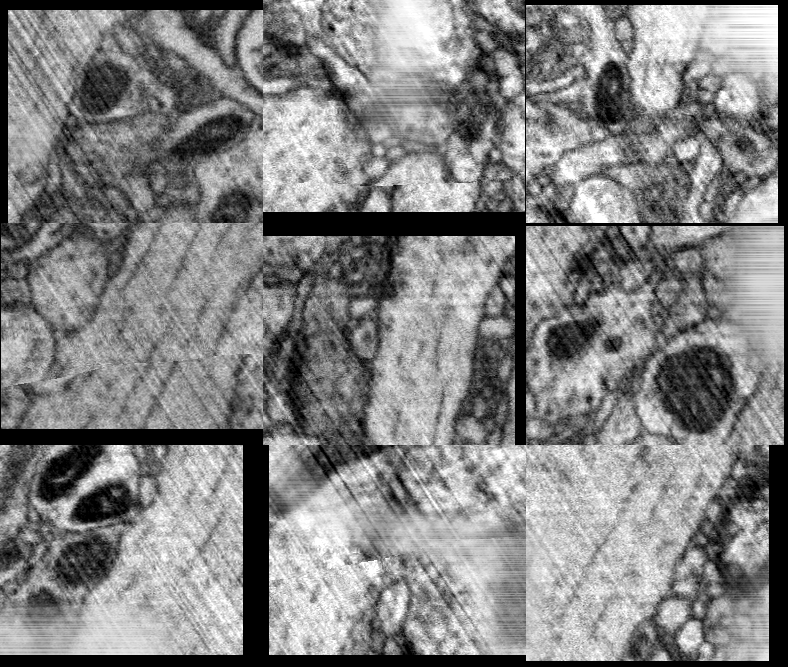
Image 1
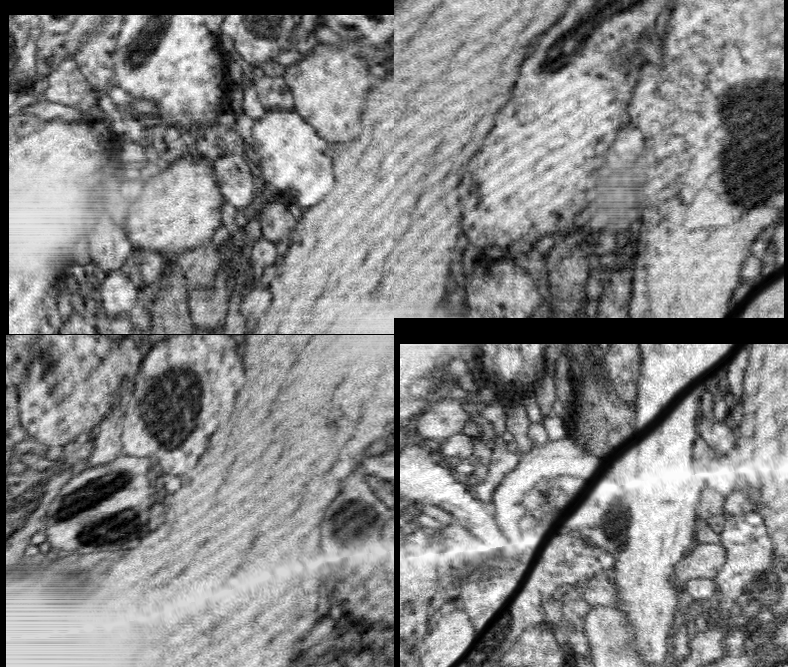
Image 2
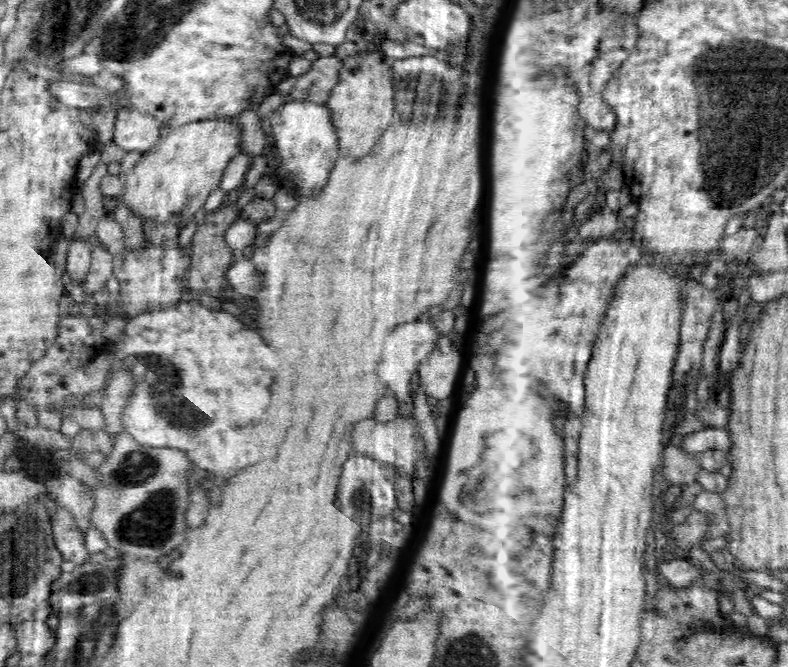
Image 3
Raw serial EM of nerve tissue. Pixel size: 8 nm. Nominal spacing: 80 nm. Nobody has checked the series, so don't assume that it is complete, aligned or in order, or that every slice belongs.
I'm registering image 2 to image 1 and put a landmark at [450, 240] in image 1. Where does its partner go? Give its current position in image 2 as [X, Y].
[700, 210]

